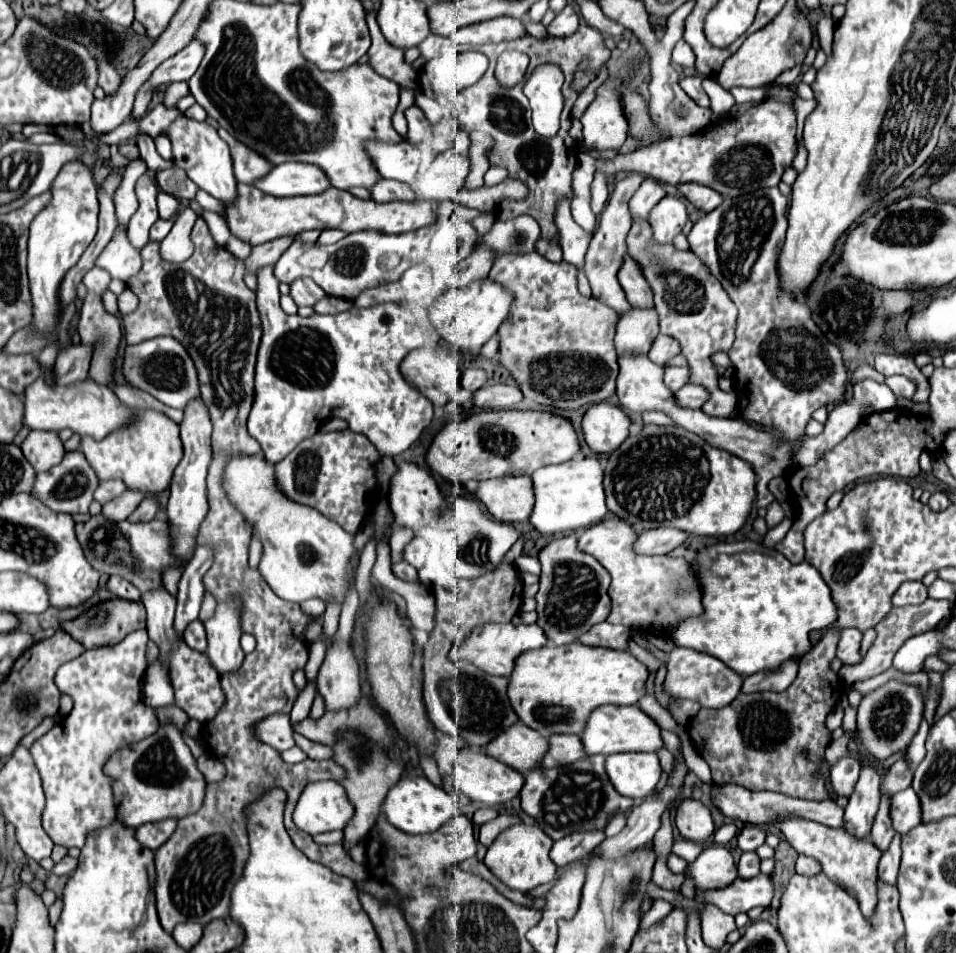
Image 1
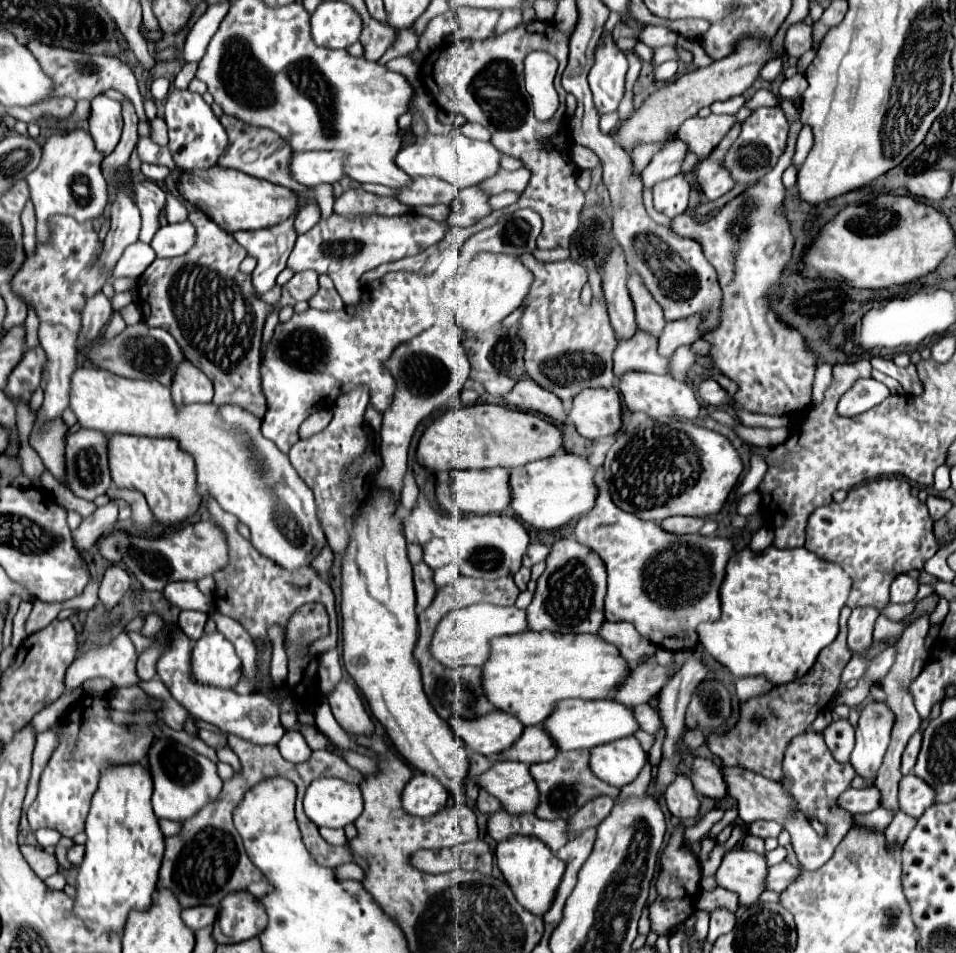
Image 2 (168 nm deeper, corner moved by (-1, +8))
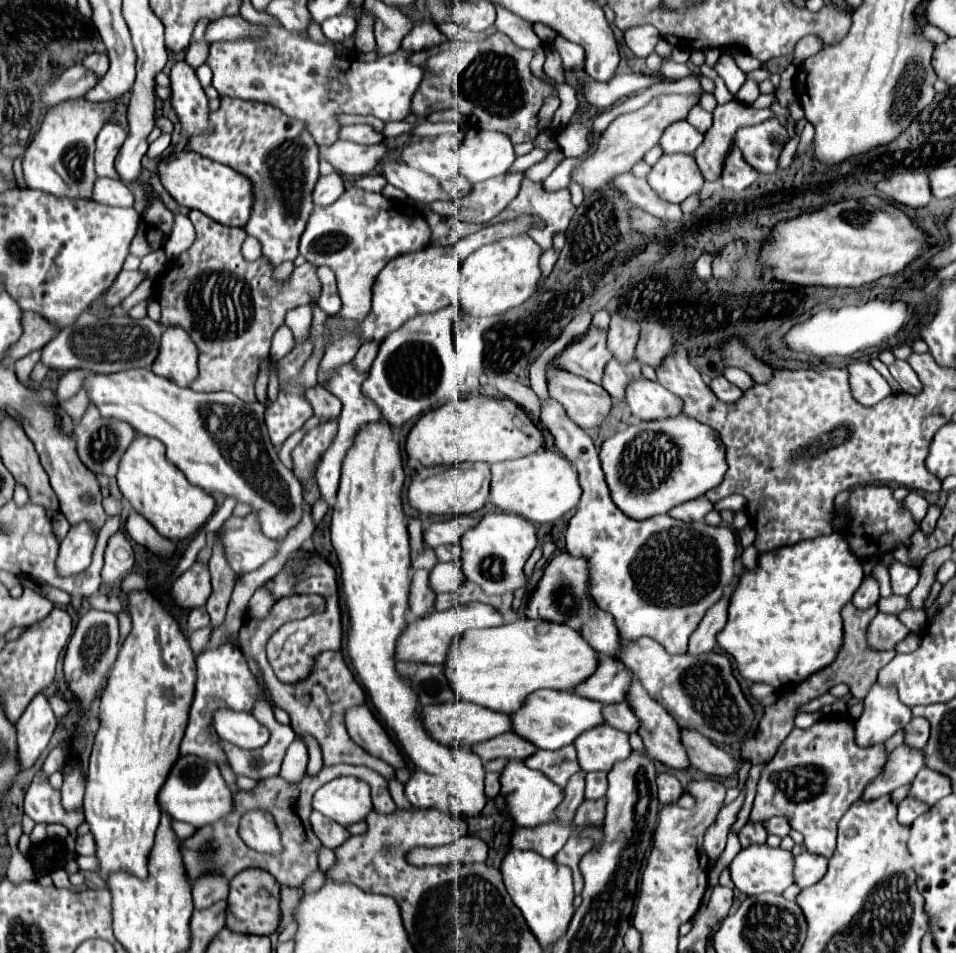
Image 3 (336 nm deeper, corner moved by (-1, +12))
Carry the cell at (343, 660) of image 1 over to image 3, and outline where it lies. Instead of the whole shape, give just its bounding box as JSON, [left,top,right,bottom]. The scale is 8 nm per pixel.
[345,707,407,769]

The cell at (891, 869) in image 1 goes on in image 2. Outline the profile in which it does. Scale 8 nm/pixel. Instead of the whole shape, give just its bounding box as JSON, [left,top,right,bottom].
[885,811,917,851]

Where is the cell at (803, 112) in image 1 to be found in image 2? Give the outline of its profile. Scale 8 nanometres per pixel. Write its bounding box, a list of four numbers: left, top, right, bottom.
[745,89,781,109]

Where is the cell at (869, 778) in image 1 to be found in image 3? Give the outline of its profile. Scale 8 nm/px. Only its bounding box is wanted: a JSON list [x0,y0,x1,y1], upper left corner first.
[855,681,911,747]

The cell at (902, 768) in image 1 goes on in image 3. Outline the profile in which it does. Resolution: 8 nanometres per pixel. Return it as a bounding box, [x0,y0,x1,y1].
[905,717,929,749]

